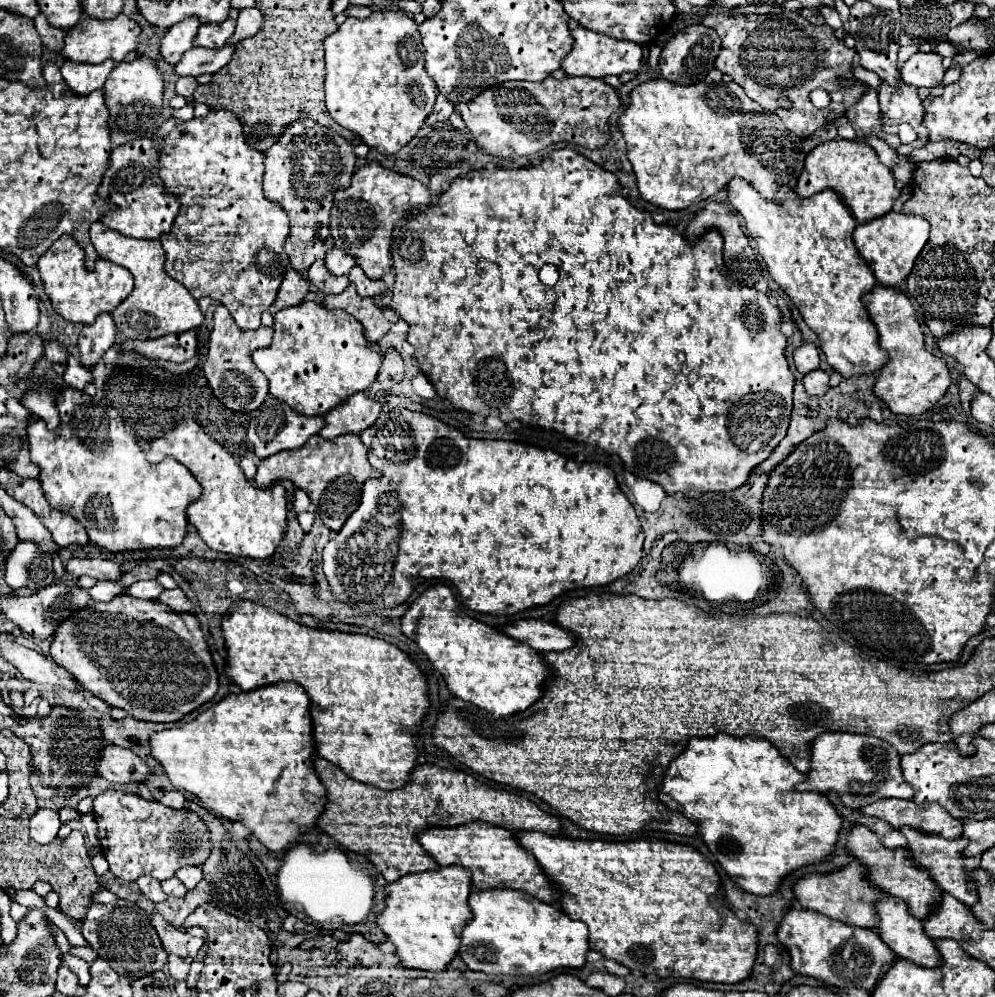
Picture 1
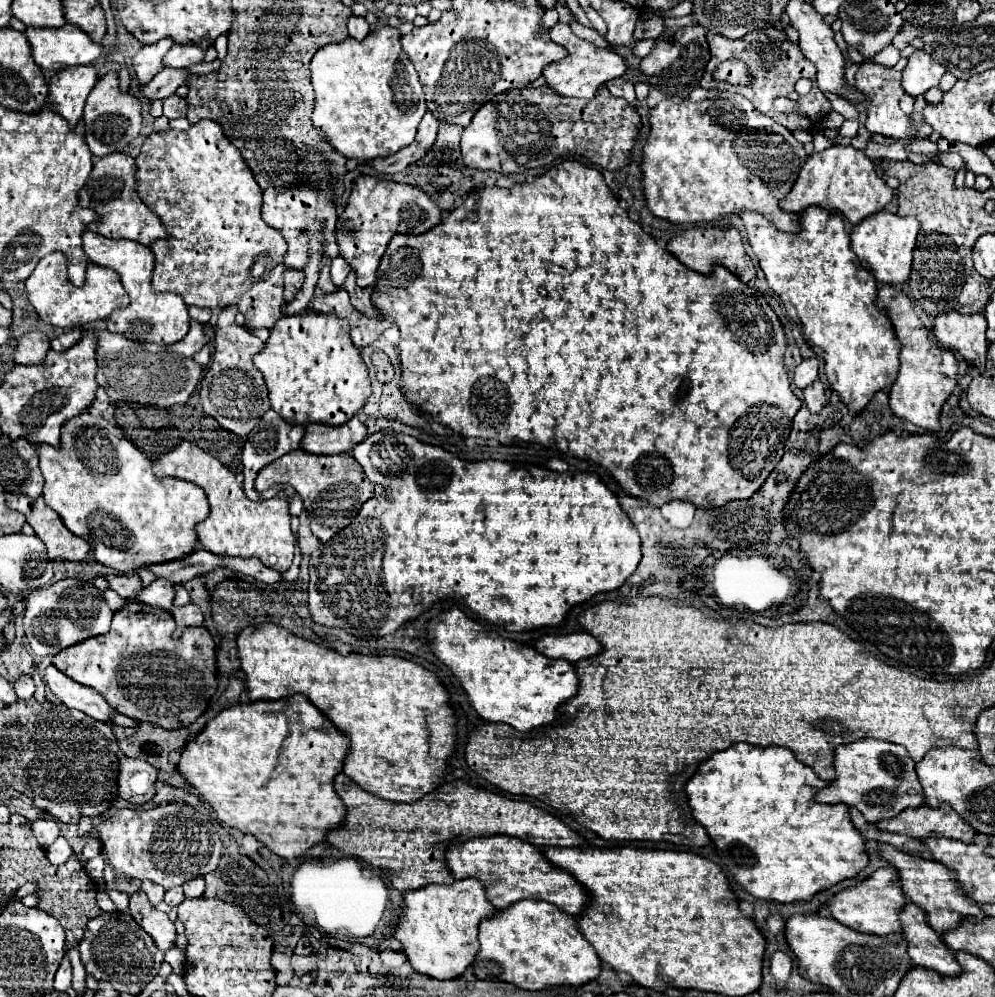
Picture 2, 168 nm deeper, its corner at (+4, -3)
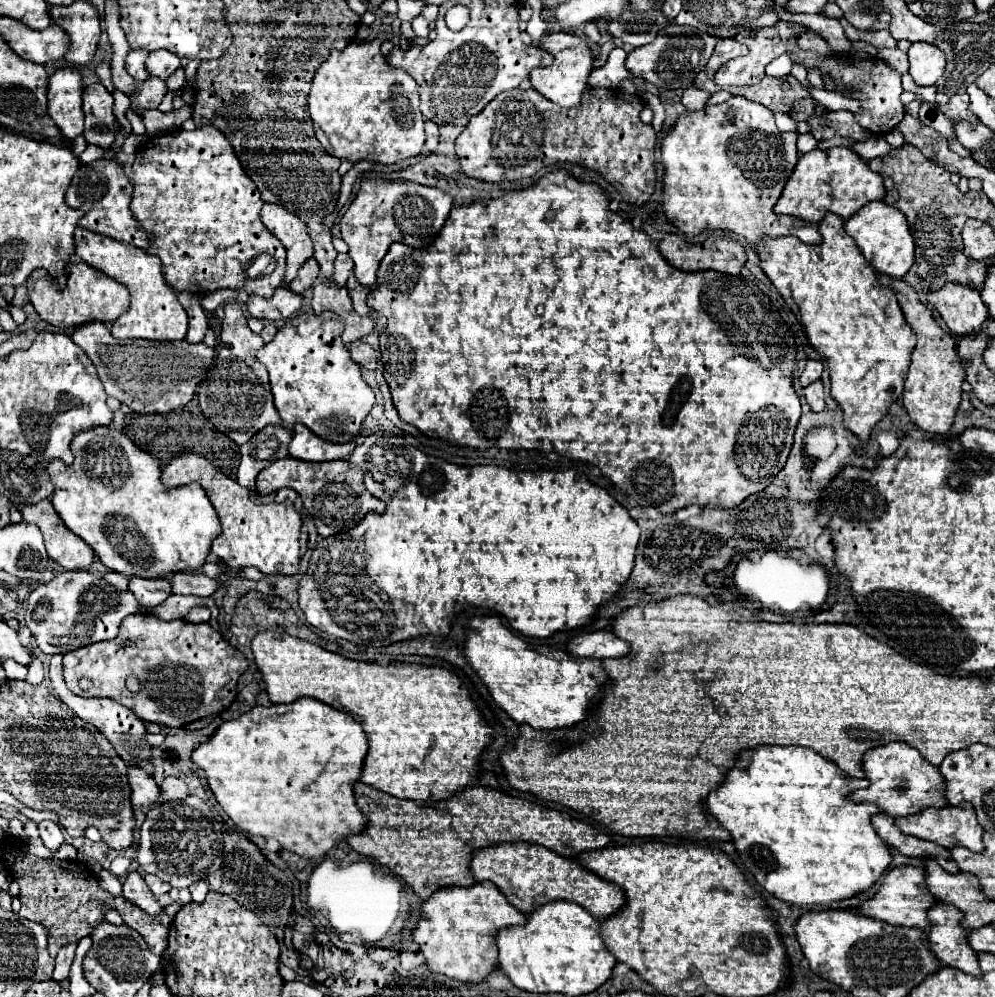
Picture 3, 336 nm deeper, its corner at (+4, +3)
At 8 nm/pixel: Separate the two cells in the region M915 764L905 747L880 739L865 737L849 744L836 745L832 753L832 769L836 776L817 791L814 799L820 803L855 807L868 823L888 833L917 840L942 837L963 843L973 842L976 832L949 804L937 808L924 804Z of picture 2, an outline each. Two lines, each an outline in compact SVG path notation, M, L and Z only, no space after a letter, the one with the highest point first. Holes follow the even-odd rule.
M865 737L849 744L836 745L832 753L832 769L836 776L817 791L814 799L820 803L855 807L872 824L895 817L904 809L924 805L915 764L905 747L880 739Z
M949 804L937 808L921 805L919 808L907 808L899 815L882 819L874 823L878 829L888 833L906 835L923 840L927 837L942 837L963 843L971 843L976 832L953 811Z

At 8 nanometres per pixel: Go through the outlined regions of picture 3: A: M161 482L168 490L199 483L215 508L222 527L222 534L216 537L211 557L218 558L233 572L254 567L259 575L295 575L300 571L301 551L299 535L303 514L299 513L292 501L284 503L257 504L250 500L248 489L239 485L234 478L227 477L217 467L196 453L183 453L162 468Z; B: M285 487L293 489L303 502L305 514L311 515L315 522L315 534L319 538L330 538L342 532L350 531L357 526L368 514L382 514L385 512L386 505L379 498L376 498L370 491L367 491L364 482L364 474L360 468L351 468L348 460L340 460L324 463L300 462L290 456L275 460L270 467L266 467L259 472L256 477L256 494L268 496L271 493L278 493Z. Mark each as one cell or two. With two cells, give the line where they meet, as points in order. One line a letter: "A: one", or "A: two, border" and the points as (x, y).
A: one
B: one

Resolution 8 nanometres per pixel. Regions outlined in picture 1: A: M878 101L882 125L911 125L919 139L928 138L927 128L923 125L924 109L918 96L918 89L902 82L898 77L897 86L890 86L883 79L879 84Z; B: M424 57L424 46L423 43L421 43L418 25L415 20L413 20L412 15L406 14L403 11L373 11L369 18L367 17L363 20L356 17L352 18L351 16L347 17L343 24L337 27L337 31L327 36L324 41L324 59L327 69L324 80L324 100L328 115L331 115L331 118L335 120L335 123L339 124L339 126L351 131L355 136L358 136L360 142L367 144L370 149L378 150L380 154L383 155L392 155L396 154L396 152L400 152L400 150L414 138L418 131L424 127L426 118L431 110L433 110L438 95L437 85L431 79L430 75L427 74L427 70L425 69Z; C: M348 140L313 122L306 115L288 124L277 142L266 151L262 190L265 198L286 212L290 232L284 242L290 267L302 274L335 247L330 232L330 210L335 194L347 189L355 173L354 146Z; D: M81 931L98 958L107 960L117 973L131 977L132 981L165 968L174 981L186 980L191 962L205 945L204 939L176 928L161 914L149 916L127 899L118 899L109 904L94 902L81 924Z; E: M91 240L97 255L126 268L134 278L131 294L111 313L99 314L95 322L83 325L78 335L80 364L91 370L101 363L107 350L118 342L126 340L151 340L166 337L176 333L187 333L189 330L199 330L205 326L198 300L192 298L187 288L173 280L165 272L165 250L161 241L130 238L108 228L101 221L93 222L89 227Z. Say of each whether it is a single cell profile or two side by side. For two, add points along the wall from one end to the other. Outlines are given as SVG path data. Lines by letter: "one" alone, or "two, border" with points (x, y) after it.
A: one
B: one
C: one
D: two, border (150, 916), (150, 924), (158, 935), (167, 958), (165, 962), (166, 967)
E: two, border (110, 313), (109, 315), (114, 322), (119, 341)

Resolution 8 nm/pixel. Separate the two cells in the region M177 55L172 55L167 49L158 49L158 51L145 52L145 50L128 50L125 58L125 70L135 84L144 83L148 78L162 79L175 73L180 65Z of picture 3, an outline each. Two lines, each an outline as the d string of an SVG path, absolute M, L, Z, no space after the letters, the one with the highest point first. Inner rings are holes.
M158 49L149 52L149 56L144 60L144 70L150 78L162 79L165 82L172 73L175 73L179 62L177 55L172 55L167 49Z
M128 50L126 55L125 70L135 80L137 86L150 78L150 75L144 70L144 60L147 59L147 56L149 56L149 52L145 52L145 50Z

